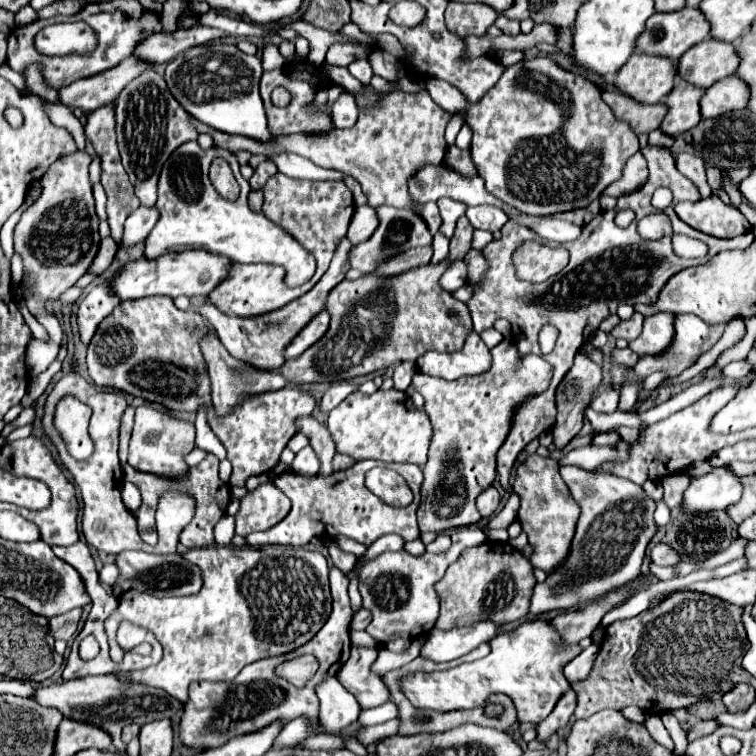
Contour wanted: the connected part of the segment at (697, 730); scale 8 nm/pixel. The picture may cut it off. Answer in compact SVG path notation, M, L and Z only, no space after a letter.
M700 721L694 729L690 729L688 733L688 739L696 739L696 737L704 737L704 735L710 735L712 731L716 731L716 727L720 727L718 721Z

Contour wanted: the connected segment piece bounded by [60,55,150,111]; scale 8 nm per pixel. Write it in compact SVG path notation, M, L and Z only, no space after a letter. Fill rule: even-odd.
M130 55L118 67L112 67L100 75L92 75L92 79L80 79L60 89L60 103L70 107L80 107L82 111L94 111L98 107L108 105L116 95L130 83L136 75L148 69L150 63Z

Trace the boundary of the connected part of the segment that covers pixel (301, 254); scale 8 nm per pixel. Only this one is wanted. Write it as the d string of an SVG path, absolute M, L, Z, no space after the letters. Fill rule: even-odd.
M196 141L182 143L168 157L160 173L158 203L156 203L160 211L160 219L146 239L146 257L156 259L168 251L184 251L188 247L206 249L212 253L228 255L238 263L280 265L286 269L286 283L290 287L298 287L306 283L316 271L314 257L288 231L272 223L264 213L254 213L248 207L250 191L250 184L240 175L238 161L230 151L220 147L202 149ZM216 157L228 161L236 181L240 183L240 195L232 203L224 199L208 179L210 163Z

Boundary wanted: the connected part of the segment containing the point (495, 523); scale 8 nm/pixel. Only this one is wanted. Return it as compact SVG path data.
M512 493L510 499L506 501L504 509L502 509L498 515L494 515L494 517L486 523L484 529L508 529L508 527L514 523L514 519L518 517L518 515L516 515L518 507L520 507L520 495Z

